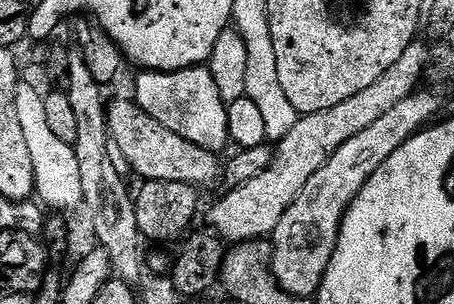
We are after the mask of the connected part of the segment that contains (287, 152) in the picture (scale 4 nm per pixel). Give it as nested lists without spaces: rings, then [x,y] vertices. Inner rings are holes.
[[[414,41],[407,53],[403,53],[403,57],[399,57],[399,61],[395,61],[395,65],[391,65],[391,69],[387,69],[387,73],[383,73],[383,77],[379,77],[375,85],[355,93],[355,97],[347,97],[347,101],[335,105],[335,109],[323,109],[319,113],[300,116],[295,129],[291,129],[291,133],[287,133],[287,137],[276,144],[271,165],[267,165],[267,169],[259,173],[259,177],[247,181],[247,185],[224,192],[226,195],[214,205],[213,212],[209,215],[213,222],[212,230],[222,240],[233,245],[272,236],[279,221],[283,221],[283,213],[287,213],[295,197],[303,193],[303,185],[307,185],[307,181],[311,181],[311,177],[315,177],[315,173],[319,173],[319,169],[327,165],[339,145],[363,133],[363,129],[379,121],[379,117],[383,117],[390,109],[395,109],[399,101],[418,90],[420,83],[417,82],[421,75],[423,79],[430,62],[430,48],[425,48],[421,41]]]

